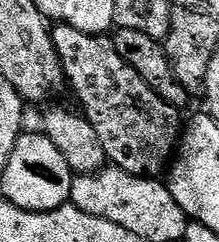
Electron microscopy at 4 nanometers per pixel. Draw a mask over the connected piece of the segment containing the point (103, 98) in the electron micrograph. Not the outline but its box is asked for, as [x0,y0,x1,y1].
[52,24,184,179]

